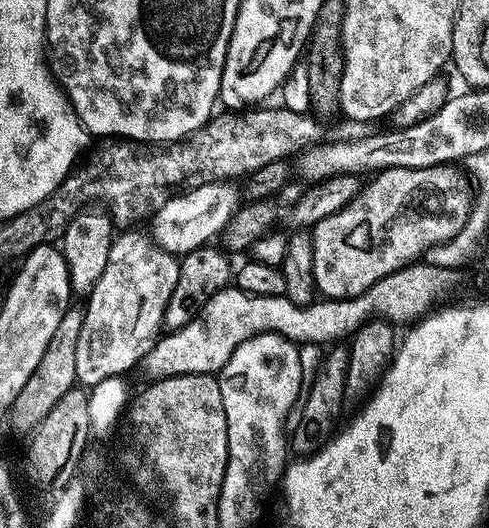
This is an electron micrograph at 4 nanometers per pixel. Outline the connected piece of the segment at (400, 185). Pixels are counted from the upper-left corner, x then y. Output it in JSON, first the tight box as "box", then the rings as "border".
{"box":[312,165,471,301],"border":[[[436,165],[435,167],[423,167],[422,169],[382,169],[376,174],[373,182],[366,184],[359,194],[347,207],[335,211],[335,215],[327,215],[317,225],[312,226],[313,235],[313,284],[316,292],[322,298],[335,301],[344,301],[347,297],[358,297],[360,293],[366,293],[373,284],[387,275],[397,272],[405,265],[412,265],[426,251],[435,244],[450,241],[460,229],[465,225],[465,220],[469,218],[471,208],[471,193],[469,193],[459,174],[455,173],[449,165]]]}

